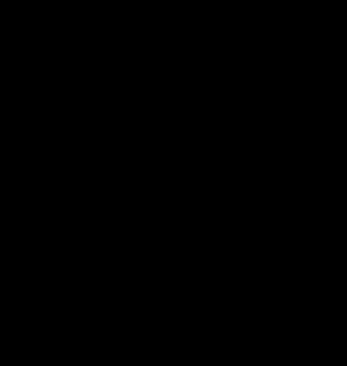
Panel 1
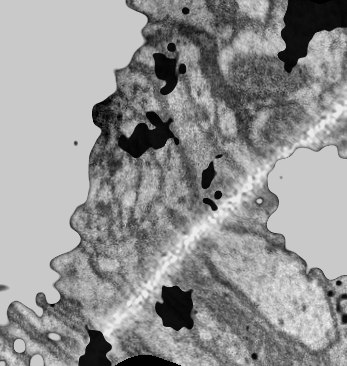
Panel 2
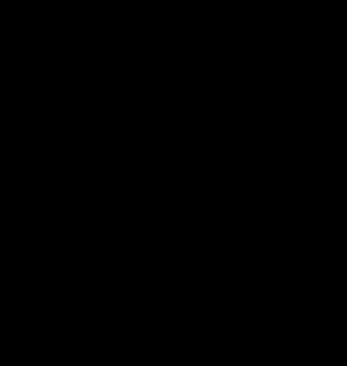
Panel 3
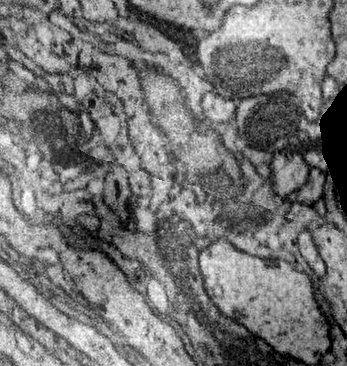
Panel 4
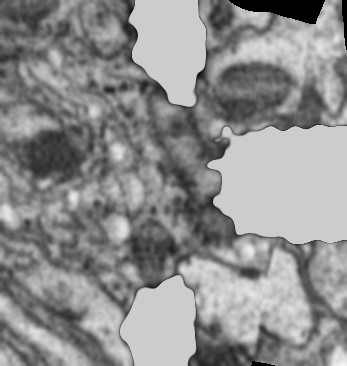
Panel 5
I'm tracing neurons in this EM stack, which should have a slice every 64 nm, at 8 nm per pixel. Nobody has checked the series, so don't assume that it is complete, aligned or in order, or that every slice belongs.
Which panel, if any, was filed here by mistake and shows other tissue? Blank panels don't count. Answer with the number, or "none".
none

